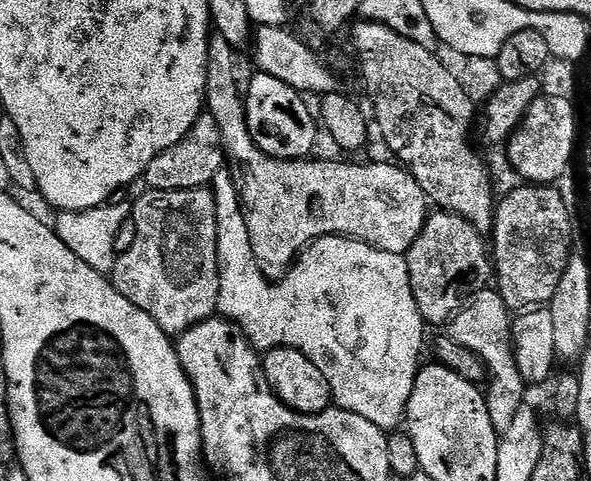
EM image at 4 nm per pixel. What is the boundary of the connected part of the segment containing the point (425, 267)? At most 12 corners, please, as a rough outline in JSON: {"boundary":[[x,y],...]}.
{"boundary":[[437,211],[407,251],[411,291],[426,324],[462,308],[464,218]]}

